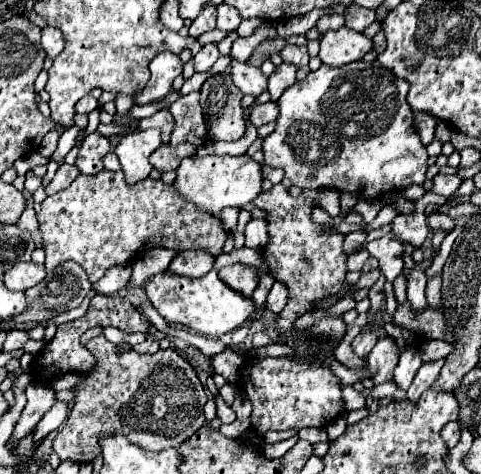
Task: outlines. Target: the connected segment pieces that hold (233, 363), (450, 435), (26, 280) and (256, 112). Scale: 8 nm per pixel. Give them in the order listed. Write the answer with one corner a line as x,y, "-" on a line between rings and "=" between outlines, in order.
230,348
216,354
211,360
214,372
222,375
228,382
234,382
241,375
240,368
244,368
244,361
=
448,423
448,425
442,429
442,439
444,439
444,443
448,445
448,449
452,449
452,447
460,441
460,425
458,425
458,423
=
28,261
28,263
18,263
18,265
14,265
14,269
6,271
4,285
10,291
26,291
26,289
38,285
40,281
44,281
44,277
46,277
46,267
=
274,101
254,105
254,109
252,109
252,113
250,113
250,121
252,121
252,125
256,125
256,127
260,127
260,125
264,125
264,123
272,123
276,117
278,117
278,105
276,105

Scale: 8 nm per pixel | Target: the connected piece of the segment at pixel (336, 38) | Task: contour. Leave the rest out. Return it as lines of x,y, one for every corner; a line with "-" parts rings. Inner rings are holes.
340,27
336,31
326,31
320,37
320,59
330,67
342,67
346,63
362,59
372,49
372,41
364,33

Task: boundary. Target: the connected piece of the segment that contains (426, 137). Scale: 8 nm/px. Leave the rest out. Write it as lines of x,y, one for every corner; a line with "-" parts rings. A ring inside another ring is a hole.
416,113
414,115
414,127
422,139
422,145
428,145
434,139
434,129
436,129
436,119
430,117
428,113

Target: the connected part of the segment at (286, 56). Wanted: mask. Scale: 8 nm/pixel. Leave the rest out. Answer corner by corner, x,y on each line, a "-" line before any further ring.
286,45
282,51
280,51
282,59
286,63
292,63
296,67
306,67
308,61
310,61
310,55
308,55
308,49
306,45

